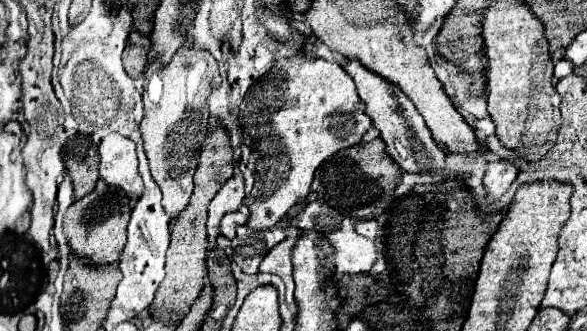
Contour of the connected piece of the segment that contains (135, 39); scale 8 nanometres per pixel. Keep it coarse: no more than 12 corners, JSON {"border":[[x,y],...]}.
{"border":[[131,31],[123,53],[129,77],[137,79],[147,67],[151,41]]}

